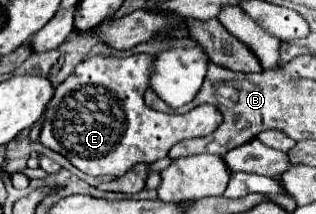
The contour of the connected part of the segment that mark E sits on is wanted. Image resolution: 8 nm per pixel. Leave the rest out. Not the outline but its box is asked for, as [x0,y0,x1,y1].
[41,54,223,178]

